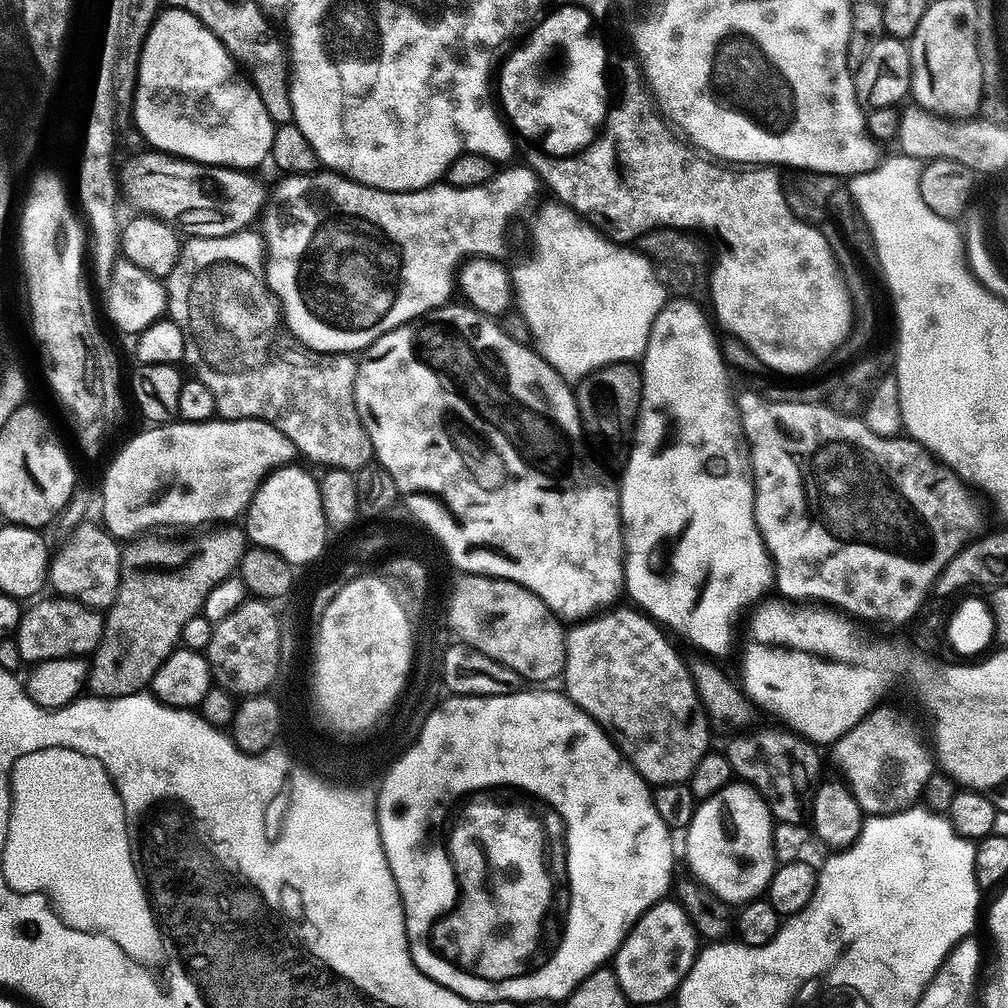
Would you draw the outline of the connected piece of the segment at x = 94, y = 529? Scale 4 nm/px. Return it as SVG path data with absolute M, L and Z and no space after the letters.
M85 522L69 535L69 540L60 553L51 557L48 566L48 580L57 588L61 597L77 600L87 608L107 610L116 600L120 589L121 545L117 537L108 533L99 523Z

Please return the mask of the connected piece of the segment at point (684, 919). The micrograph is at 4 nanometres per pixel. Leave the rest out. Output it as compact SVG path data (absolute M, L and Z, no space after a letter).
M672 898L659 900L637 918L636 925L628 931L628 937L616 949L614 971L624 997L636 1006L668 1000L692 969L697 951L696 927L684 913L684 907Z

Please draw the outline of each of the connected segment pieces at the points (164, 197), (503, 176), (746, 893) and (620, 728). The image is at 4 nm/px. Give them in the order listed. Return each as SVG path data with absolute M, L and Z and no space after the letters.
M147 151L138 153L124 168L122 166L123 195L128 195L140 207L141 213L172 222L175 216L184 216L187 212L217 212L220 216L228 216L226 228L229 233L251 229L255 225L268 196L256 174L219 164L182 160L167 152Z
M527 166L520 168L508 168L505 172L497 171L492 180L485 184L476 185L473 188L454 188L447 182L437 182L426 188L413 188L406 192L391 192L390 190L378 190L365 184L359 184L331 170L320 170L307 176L283 177L280 184L280 196L284 199L284 225L276 228L266 236L266 279L272 287L274 295L281 301L284 319L288 325L288 331L308 348L316 352L347 352L360 354L363 348L368 348L372 343L383 341L387 332L396 328L403 328L427 317L444 307L453 299L458 288L458 273L465 261L473 258L500 258L508 248L508 227L515 216L520 216L532 204L536 191L541 191L542 184L535 172Z
M733 780L723 787L718 794L701 801L695 810L694 818L685 829L684 854L693 879L705 885L709 892L715 894L729 906L743 906L759 899L768 888L776 863L773 854L772 830L774 821L768 803L762 799L752 785L741 780Z
M609 607L567 629L563 691L587 716L598 722L600 729L616 743L624 759L635 766L637 774L643 776L649 785L683 784L694 774L694 766L698 766L710 750L708 739L712 732L708 729L708 713L696 693L691 667L687 663L684 665L675 646L667 640L665 629L635 607L620 607Z

